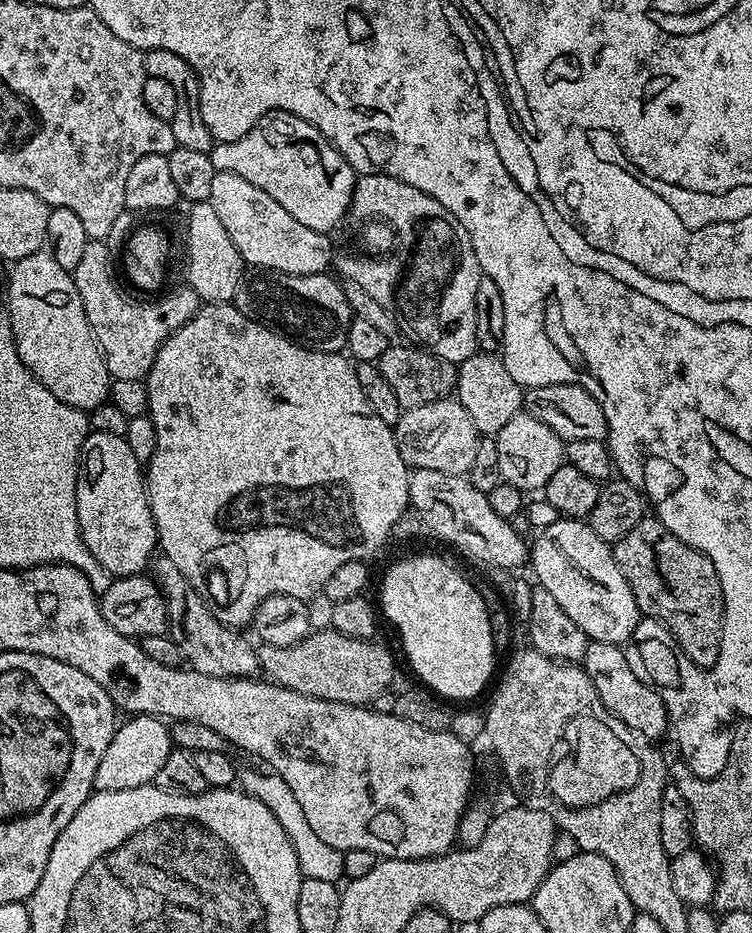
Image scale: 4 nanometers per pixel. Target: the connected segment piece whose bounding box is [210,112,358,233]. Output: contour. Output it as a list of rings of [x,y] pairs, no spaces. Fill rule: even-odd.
[[[268,112],[261,116],[249,132],[242,134],[242,138],[234,138],[234,142],[213,143],[210,155],[217,172],[229,172],[246,178],[246,182],[251,182],[253,186],[258,186],[258,190],[270,194],[270,198],[274,198],[274,202],[278,202],[282,210],[287,210],[297,222],[302,222],[302,226],[310,230],[331,233],[332,228],[339,226],[340,219],[349,215],[358,173],[319,130],[294,114]]]

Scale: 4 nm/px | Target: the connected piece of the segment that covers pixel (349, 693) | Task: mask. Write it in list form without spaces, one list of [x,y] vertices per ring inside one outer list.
[[[313,630],[303,640],[285,648],[260,644],[256,648],[260,672],[273,685],[288,684],[297,696],[318,698],[329,704],[371,705],[372,700],[393,687],[396,660],[383,642],[364,646],[364,640],[355,640],[346,634],[342,634],[342,638],[345,638],[344,644],[334,646],[326,642],[326,630]]]

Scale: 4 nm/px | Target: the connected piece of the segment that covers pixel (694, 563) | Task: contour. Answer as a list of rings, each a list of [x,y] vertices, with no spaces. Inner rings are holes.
[[[652,514],[645,515],[644,519],[638,522],[638,526],[630,530],[630,534],[616,541],[614,555],[620,567],[624,569],[624,577],[641,613],[664,624],[678,647],[698,666],[704,668],[714,666],[718,662],[724,633],[724,595],[722,582],[718,582],[718,570],[714,570],[714,562],[710,562],[706,554],[694,550],[694,546],[686,546],[686,542],[682,542],[678,534],[666,530],[664,523]]]

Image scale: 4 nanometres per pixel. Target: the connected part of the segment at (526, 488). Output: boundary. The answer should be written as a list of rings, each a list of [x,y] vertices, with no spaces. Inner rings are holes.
[[[519,411],[510,422],[494,435],[498,450],[498,463],[503,483],[514,486],[525,494],[539,493],[550,482],[554,470],[565,464],[565,441],[550,430],[543,422],[538,422],[529,412]],[[534,492],[534,493],[531,493]]]

